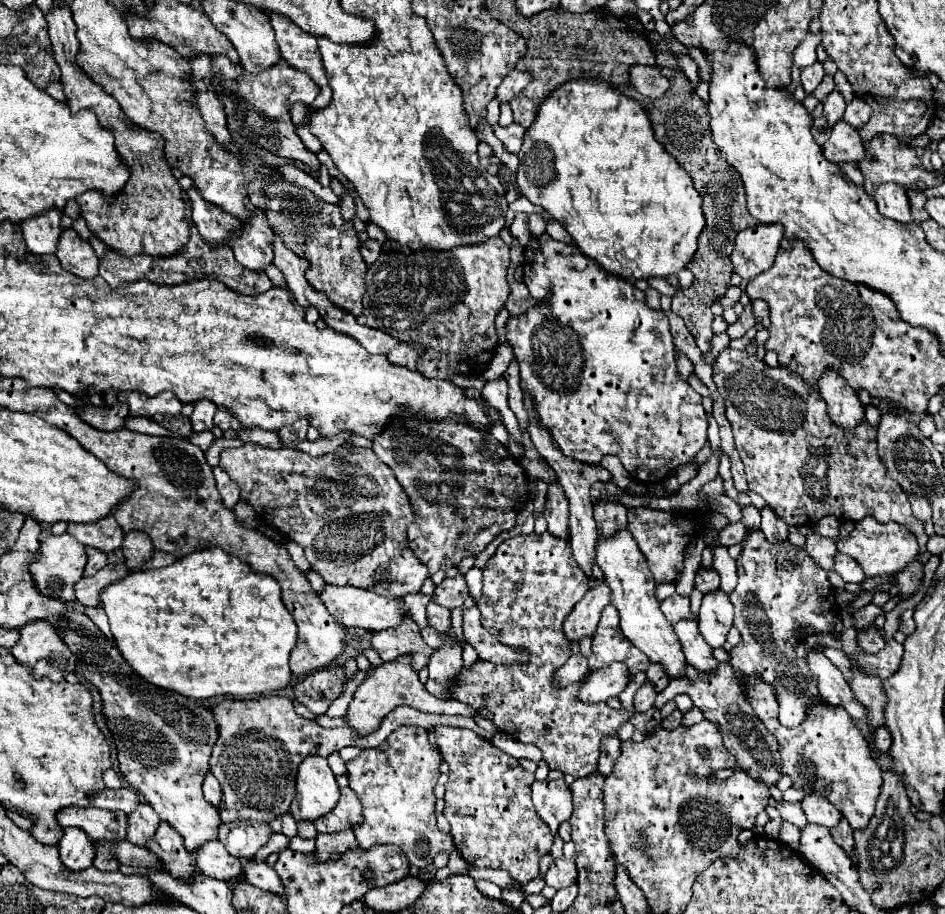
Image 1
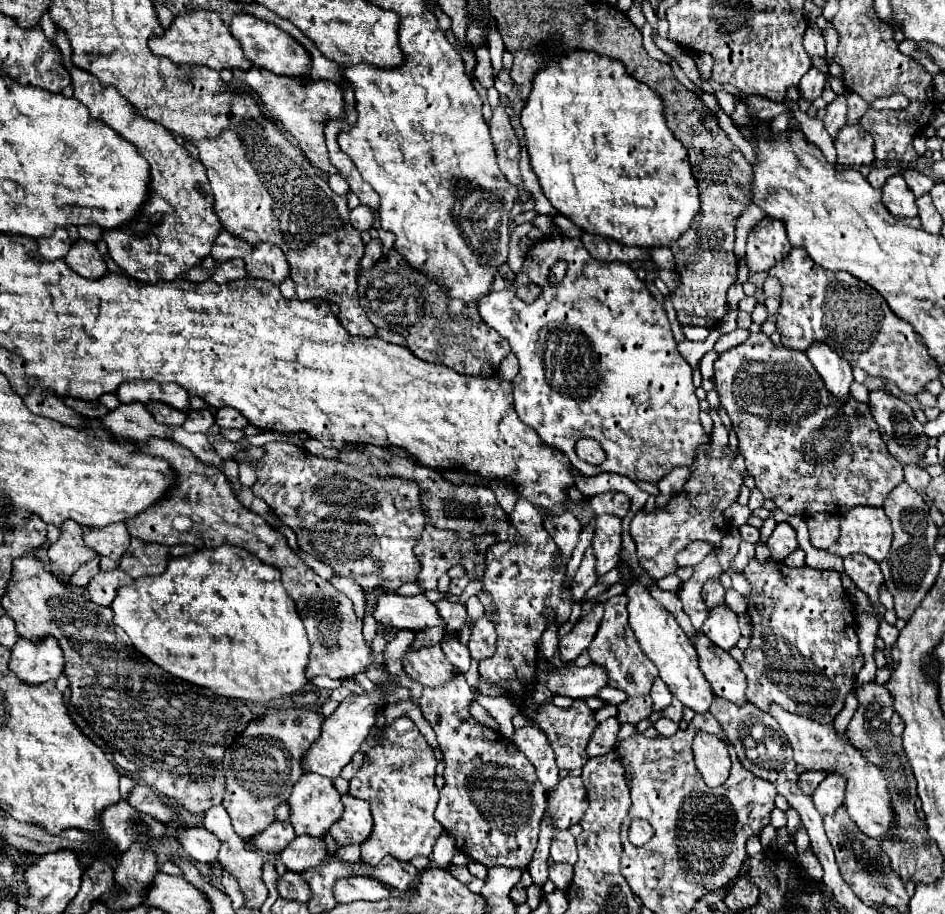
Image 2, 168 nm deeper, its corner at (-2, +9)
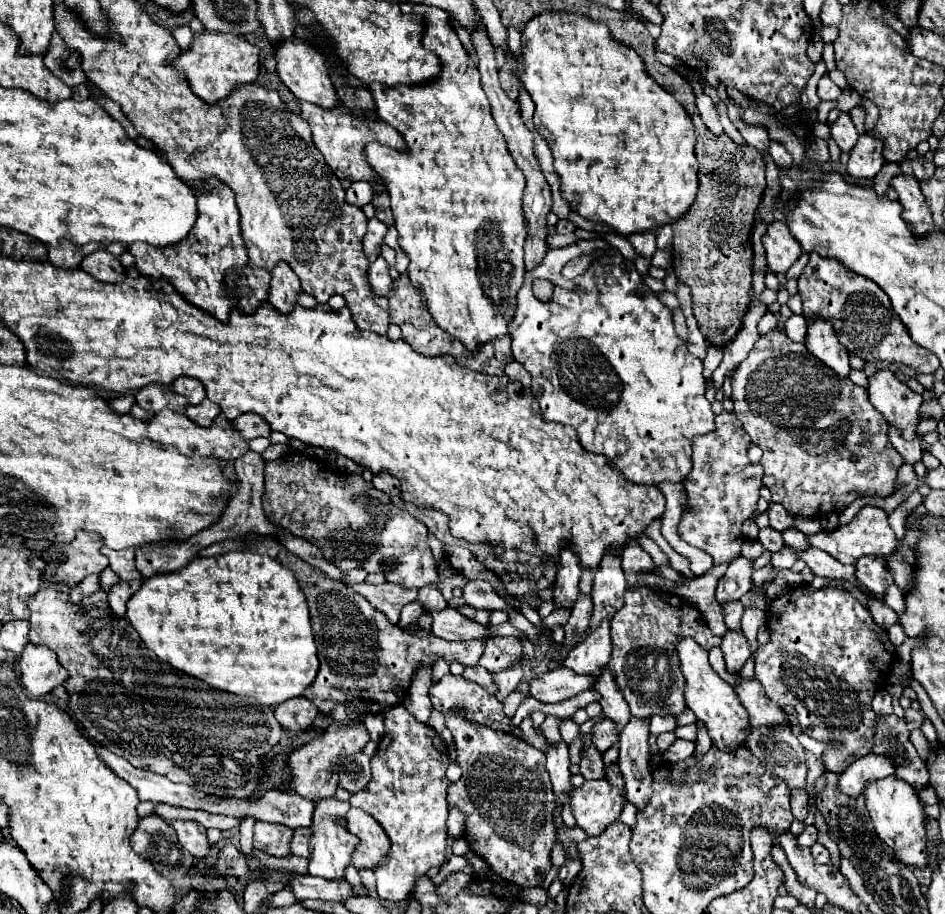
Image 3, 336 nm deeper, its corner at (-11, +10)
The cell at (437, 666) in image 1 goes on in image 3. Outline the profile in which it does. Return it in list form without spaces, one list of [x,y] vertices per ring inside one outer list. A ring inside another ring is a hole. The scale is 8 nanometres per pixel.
[[[452,708],[444,712],[446,728],[454,736],[456,752],[458,752],[458,766],[462,768],[462,778],[458,782],[452,782],[448,786],[448,804],[456,806],[464,814],[464,840],[468,842],[470,850],[484,858],[492,870],[496,870],[502,878],[524,886],[540,886],[550,872],[550,850],[556,836],[554,826],[554,796],[548,772],[544,768],[546,758],[540,750],[524,742],[522,738],[516,738],[514,734],[490,730],[488,726],[482,726],[474,720],[470,720],[462,708]]]

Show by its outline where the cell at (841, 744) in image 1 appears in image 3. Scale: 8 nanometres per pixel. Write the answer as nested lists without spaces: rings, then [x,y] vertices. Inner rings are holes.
[[[886,776],[880,780],[872,780],[864,788],[864,798],[866,798],[866,808],[868,814],[874,822],[874,830],[878,838],[890,846],[900,862],[904,862],[910,868],[924,868],[928,864],[926,856],[926,830],[924,830],[924,806],[912,786],[906,782],[900,782],[896,776]]]

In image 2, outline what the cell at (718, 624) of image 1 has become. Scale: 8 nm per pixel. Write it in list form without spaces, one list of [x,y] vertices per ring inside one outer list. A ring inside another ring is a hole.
[[[719,605],[719,607],[711,609],[701,631],[707,639],[711,639],[723,651],[733,649],[737,645],[737,641],[741,639],[737,615],[727,605]]]

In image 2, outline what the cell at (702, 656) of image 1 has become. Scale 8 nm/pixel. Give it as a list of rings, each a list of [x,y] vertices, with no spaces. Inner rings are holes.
[[[701,633],[693,641],[697,655],[699,655],[699,667],[705,675],[705,679],[711,683],[715,695],[729,699],[731,703],[743,705],[747,703],[747,679],[739,667],[739,663],[725,653],[723,649],[715,647],[707,637]]]

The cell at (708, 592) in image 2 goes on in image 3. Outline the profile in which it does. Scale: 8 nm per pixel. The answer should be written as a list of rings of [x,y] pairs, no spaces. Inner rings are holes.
[[[722,602],[722,614],[724,614],[724,622],[730,630],[738,630],[740,628],[740,618],[742,618],[742,610],[744,606],[740,602]]]

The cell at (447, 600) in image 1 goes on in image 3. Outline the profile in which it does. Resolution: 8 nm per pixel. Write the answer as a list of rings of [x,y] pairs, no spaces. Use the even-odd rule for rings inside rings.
[[[470,580],[462,588],[462,592],[464,592],[464,600],[474,608],[492,608],[492,610],[500,608],[500,610],[506,610],[504,600],[502,600],[502,606],[496,606],[500,596],[494,592],[494,588],[488,580]]]

